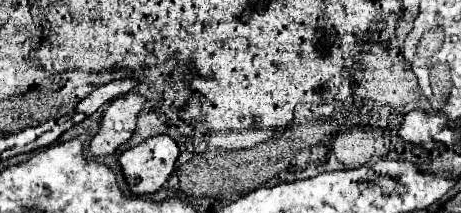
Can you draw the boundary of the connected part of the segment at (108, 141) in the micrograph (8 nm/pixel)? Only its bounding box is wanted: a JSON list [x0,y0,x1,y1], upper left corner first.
[89,95,143,157]

